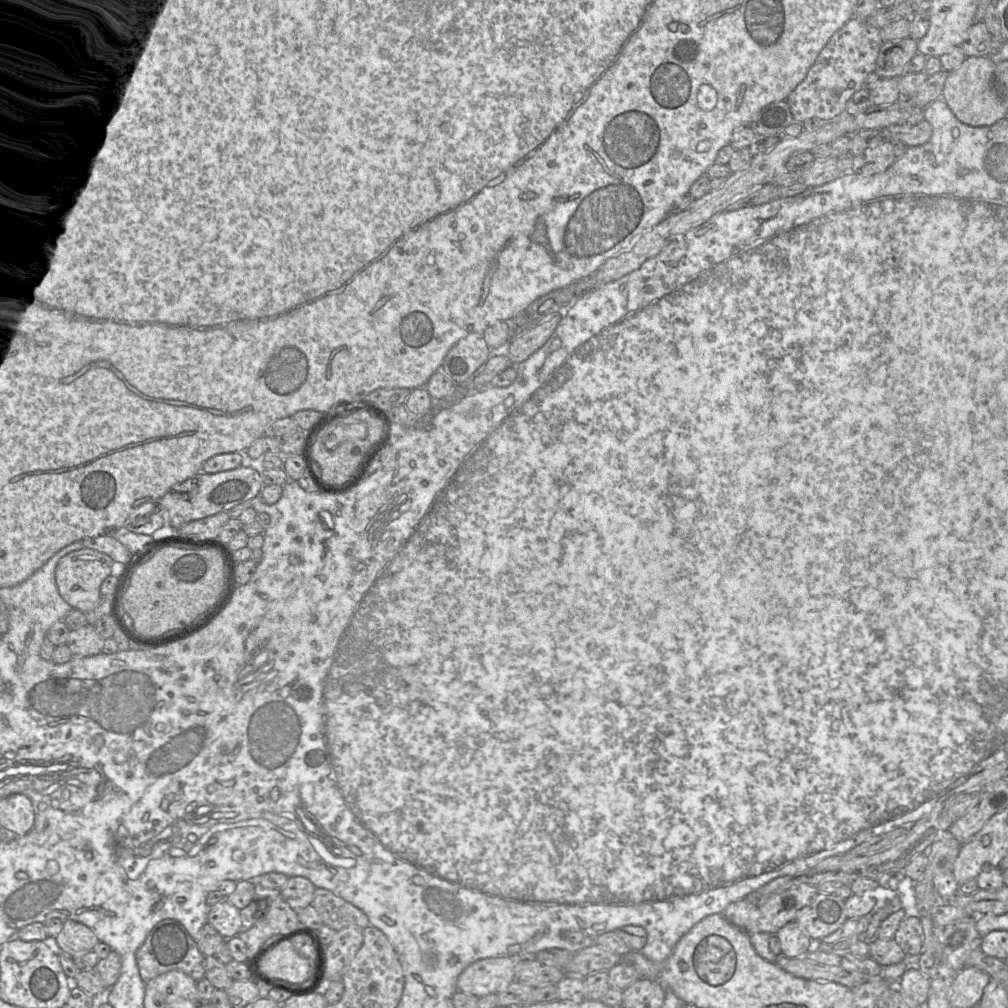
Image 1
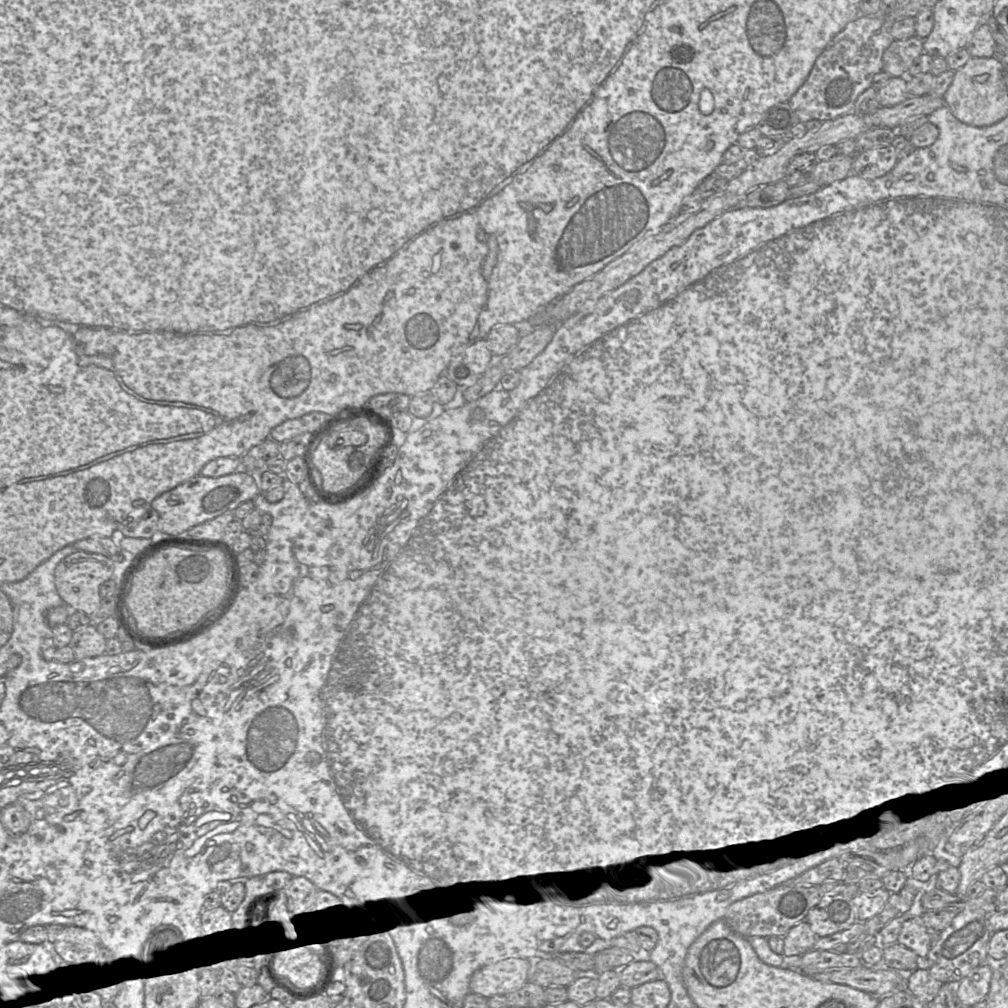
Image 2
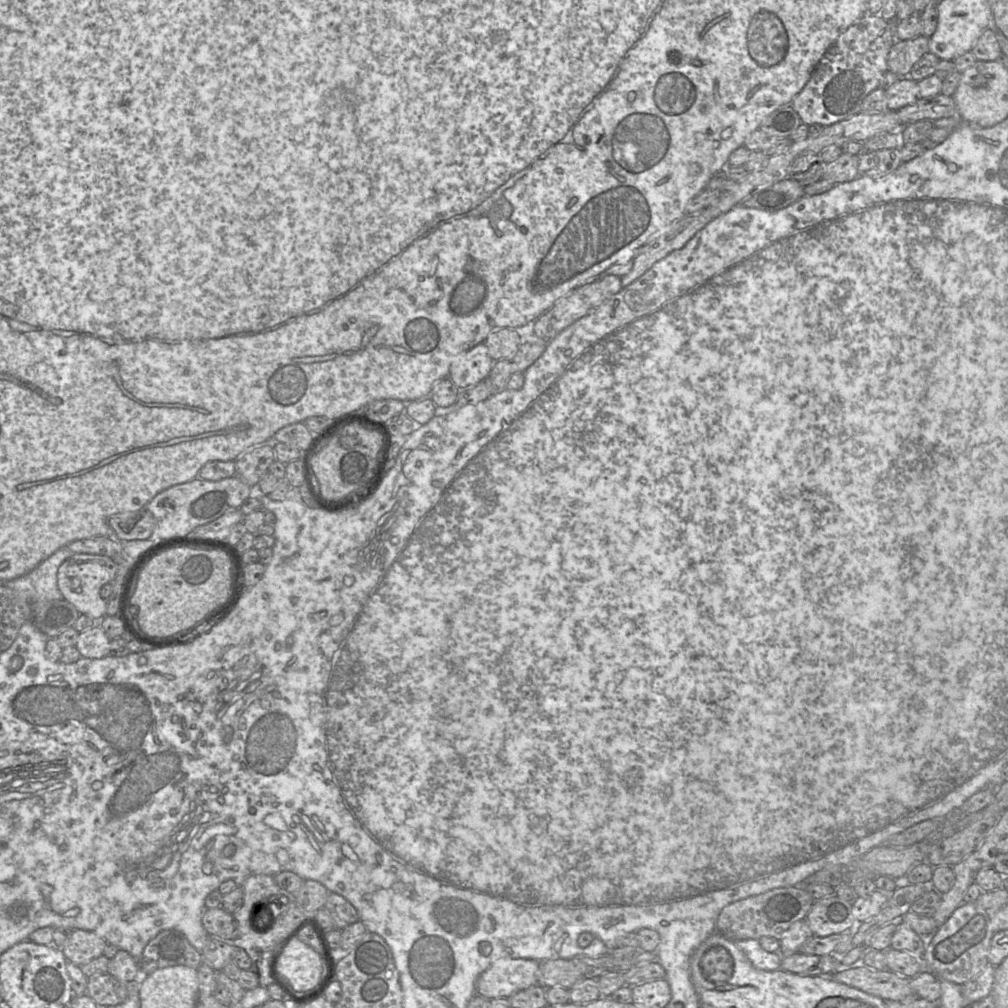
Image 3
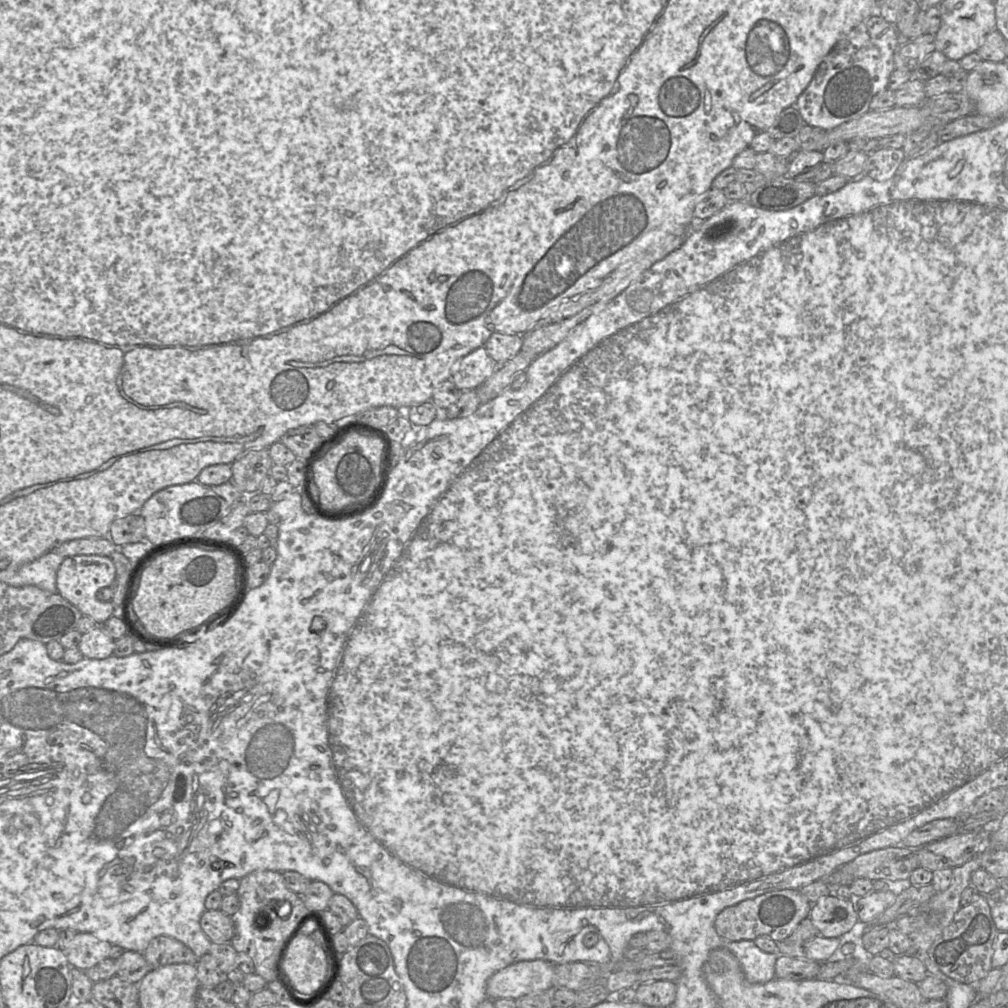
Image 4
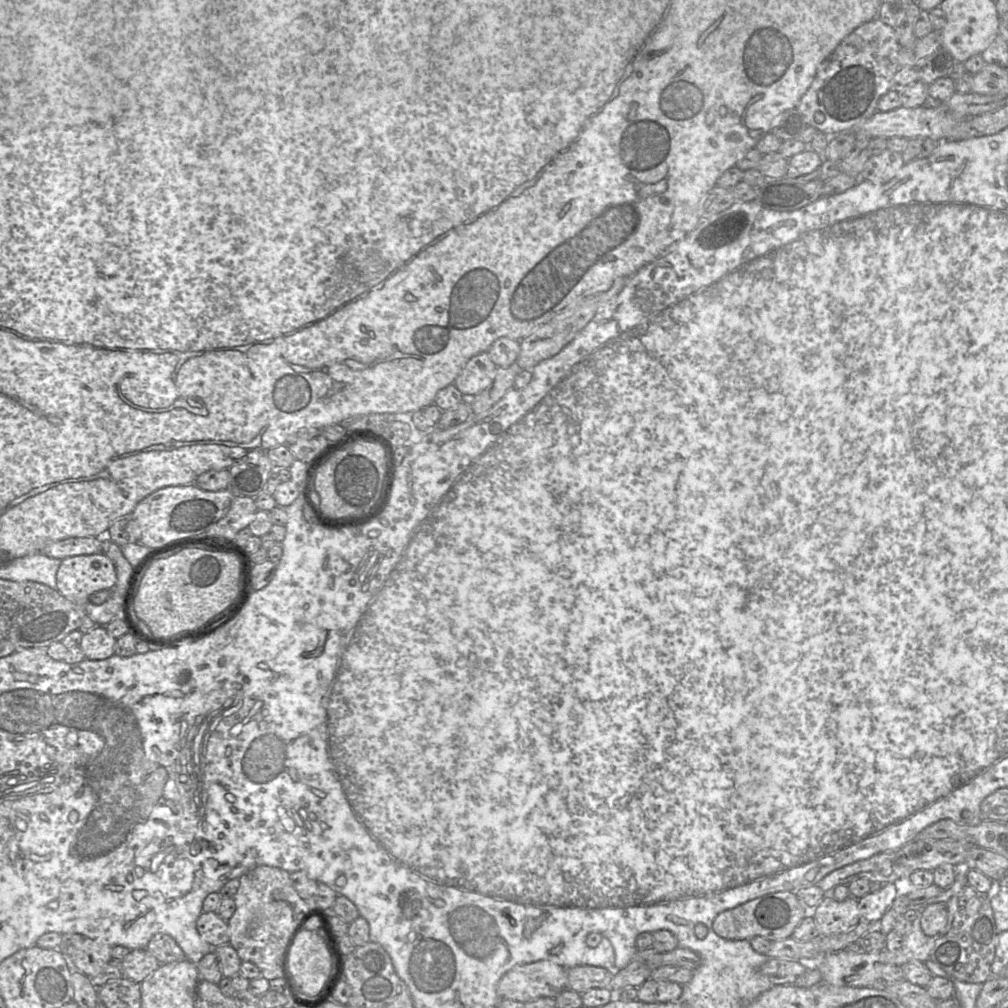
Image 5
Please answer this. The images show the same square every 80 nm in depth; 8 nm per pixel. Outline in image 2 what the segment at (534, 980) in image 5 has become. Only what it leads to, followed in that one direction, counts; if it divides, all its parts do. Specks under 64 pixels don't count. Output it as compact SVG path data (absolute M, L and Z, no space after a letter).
M507 958L482 966L470 978L470 992L490 998L516 991L528 981L530 966L531 961L522 958Z

